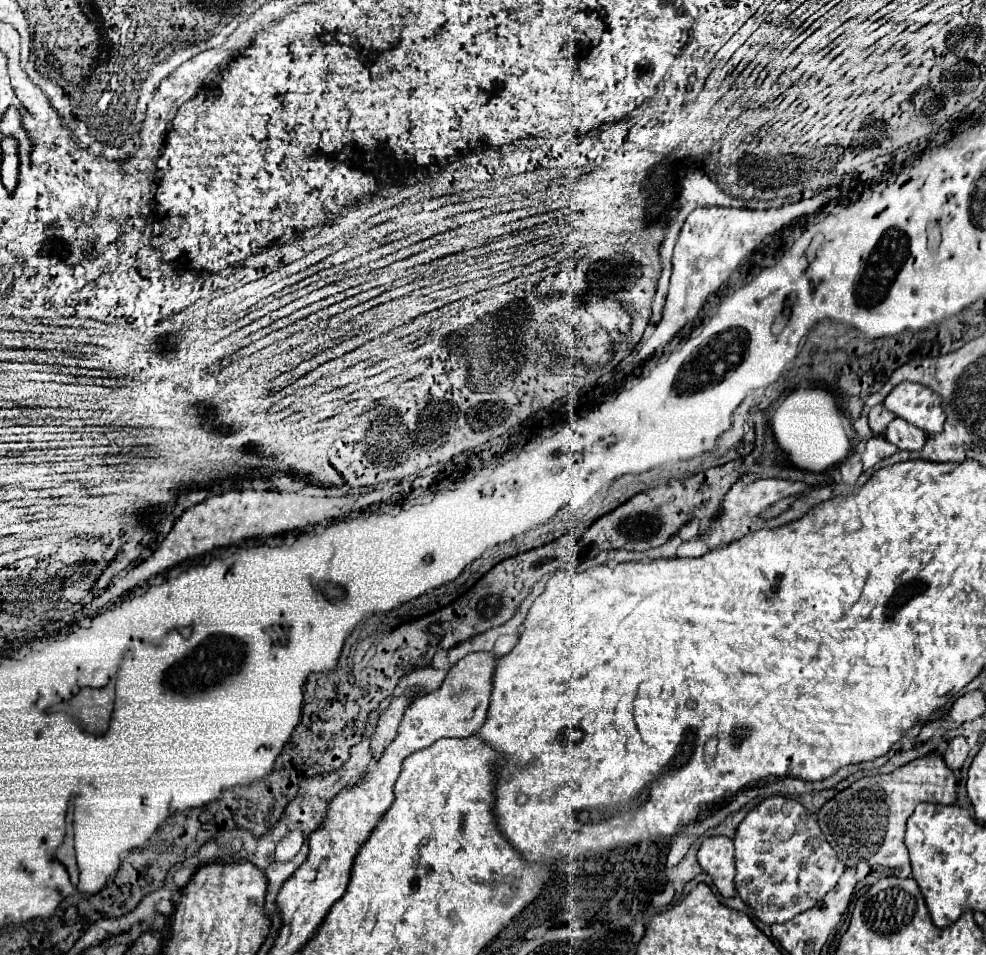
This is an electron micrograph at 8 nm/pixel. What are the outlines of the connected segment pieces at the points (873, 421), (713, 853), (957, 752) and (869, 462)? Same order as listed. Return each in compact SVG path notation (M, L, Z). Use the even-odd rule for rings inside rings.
M878 404L878 406L874 406L874 408L870 410L870 414L868 414L868 426L870 426L870 430L872 430L874 434L884 434L886 426L888 426L894 418L896 418L896 416L894 416L892 412L888 412L882 404Z
M726 836L706 838L698 850L698 864L708 872L722 896L734 896L734 844Z
M956 736L948 740L948 750L944 752L944 760L952 770L962 768L964 760L968 758L968 742L964 736Z
M874 436L866 442L866 448L862 452L862 464L864 470L872 470L878 462L882 462L884 458L890 458L894 452L898 452L898 448L894 444L888 444L888 440L884 440L882 436Z

